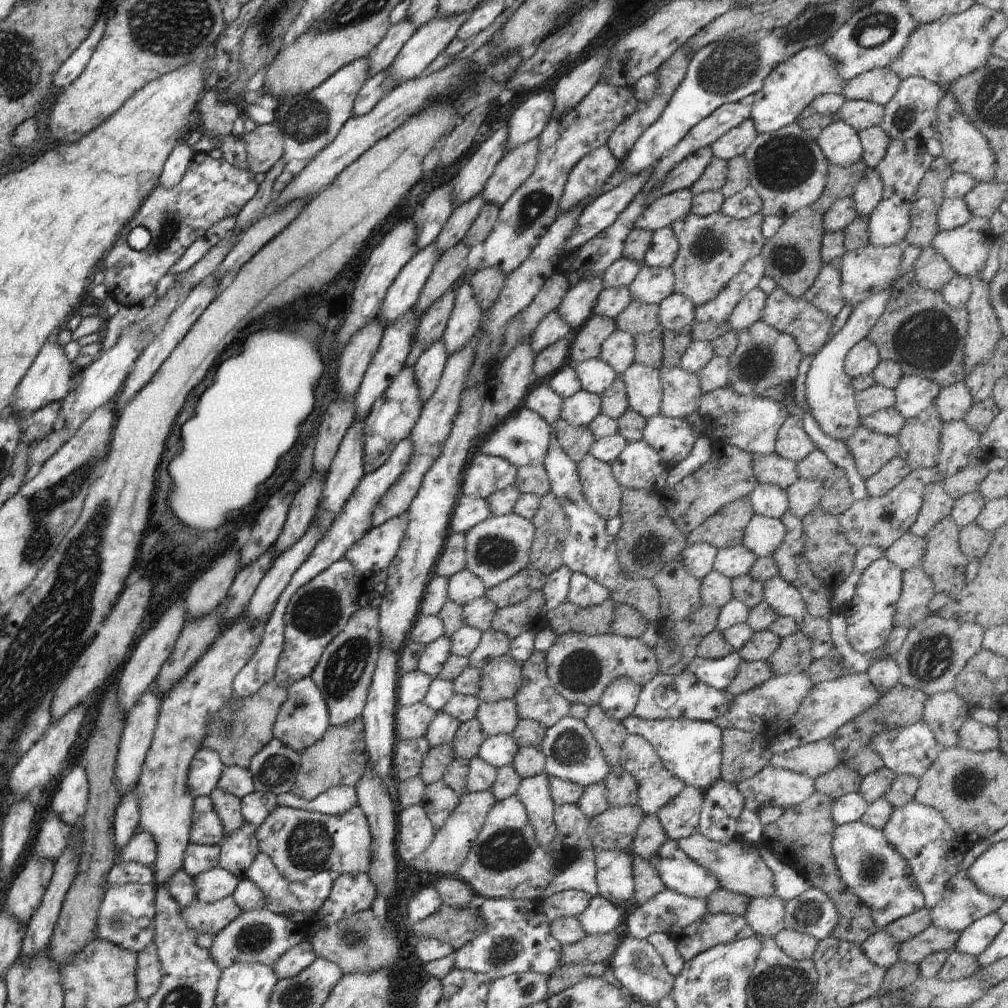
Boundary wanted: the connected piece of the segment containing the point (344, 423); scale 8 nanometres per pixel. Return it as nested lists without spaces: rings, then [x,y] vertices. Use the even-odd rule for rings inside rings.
[[[354,397],[334,400],[324,414],[322,424],[316,433],[313,466],[318,474],[327,474],[336,457],[341,441],[353,424],[356,414]]]

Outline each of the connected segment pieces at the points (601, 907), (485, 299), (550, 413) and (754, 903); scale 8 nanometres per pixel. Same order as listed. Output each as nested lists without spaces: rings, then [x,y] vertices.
[[[597,894],[590,900],[588,908],[577,918],[586,935],[596,935],[609,934],[617,930],[624,922],[625,915],[624,910],[608,902],[603,895]]]
[[[480,268],[472,274],[470,286],[481,310],[489,310],[497,302],[504,290],[504,282],[506,274],[498,268]]]
[[[545,381],[533,383],[523,407],[536,412],[548,425],[555,424],[562,412],[562,398]]]
[[[773,895],[752,899],[746,920],[755,935],[774,937],[785,929],[784,916],[784,902]]]

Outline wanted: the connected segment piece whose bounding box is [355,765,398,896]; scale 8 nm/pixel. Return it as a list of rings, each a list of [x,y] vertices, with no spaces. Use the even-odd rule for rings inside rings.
[[[370,765],[366,766],[360,782],[356,784],[356,793],[358,798],[357,806],[360,806],[366,814],[370,834],[372,836],[372,858],[370,858],[370,870],[368,870],[368,878],[378,888],[378,894],[392,894],[394,892],[394,876],[396,876],[396,860],[397,848],[395,838],[397,834],[397,804],[388,796],[386,786],[382,784],[382,780],[374,774],[374,770]]]

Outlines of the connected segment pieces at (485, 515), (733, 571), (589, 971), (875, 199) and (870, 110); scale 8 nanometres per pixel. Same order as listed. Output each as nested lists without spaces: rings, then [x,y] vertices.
[[[460,494],[455,500],[455,508],[449,526],[454,533],[465,534],[474,525],[492,517],[488,500]]]
[[[743,545],[720,549],[717,550],[714,571],[730,579],[748,575],[756,560],[758,556]]]
[[[608,963],[564,964],[548,979],[548,997],[559,994],[586,978],[609,977]]]
[[[870,169],[862,174],[859,184],[851,198],[859,215],[870,215],[883,200],[884,186],[876,169]]]
[[[845,100],[838,116],[841,121],[858,132],[871,127],[880,127],[884,117],[884,108],[869,101]]]

